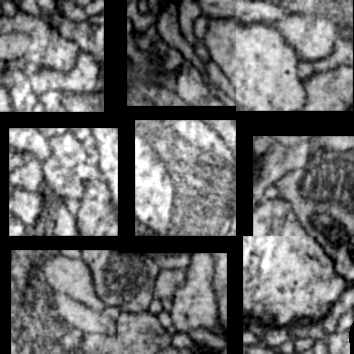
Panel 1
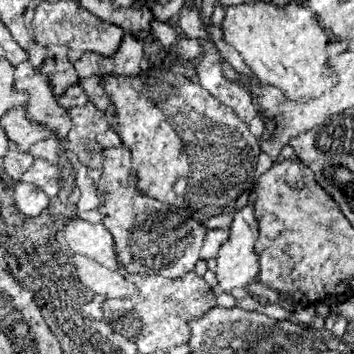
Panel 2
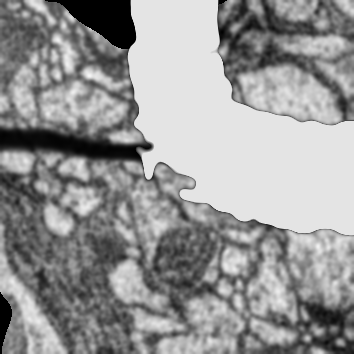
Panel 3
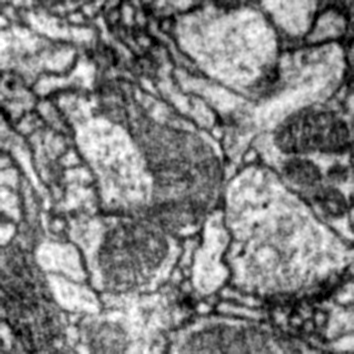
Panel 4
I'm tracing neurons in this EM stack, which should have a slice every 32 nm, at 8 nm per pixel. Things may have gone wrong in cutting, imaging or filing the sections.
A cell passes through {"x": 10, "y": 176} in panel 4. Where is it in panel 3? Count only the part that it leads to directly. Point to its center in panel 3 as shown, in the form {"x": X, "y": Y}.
{"x": 77, "y": 168}

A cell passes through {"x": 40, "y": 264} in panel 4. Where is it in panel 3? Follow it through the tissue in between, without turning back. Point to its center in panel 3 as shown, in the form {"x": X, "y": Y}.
{"x": 126, "y": 280}

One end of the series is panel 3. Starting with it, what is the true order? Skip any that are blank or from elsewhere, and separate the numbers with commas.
3, 1, 2, 4

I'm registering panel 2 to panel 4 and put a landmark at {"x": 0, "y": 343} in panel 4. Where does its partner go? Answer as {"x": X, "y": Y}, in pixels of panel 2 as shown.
{"x": 18, "y": 315}

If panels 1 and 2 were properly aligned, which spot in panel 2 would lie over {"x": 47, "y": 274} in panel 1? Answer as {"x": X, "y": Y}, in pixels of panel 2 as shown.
{"x": 72, "y": 241}

